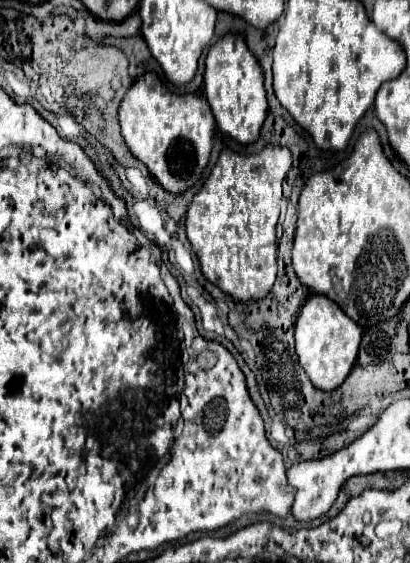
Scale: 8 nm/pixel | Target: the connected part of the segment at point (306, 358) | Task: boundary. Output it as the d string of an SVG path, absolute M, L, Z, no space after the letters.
M321 294L309 296L295 322L295 350L299 364L319 390L335 390L357 364L357 350L363 330L357 322L349 320L333 300Z

